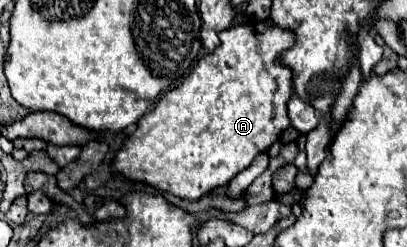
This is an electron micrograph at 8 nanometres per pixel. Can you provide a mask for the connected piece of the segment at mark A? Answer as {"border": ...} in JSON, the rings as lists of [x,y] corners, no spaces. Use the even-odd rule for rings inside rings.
{"border":[[[264,19],[224,29],[218,37],[220,45],[198,61],[182,85],[168,91],[156,107],[138,121],[138,129],[124,141],[124,147],[114,159],[114,171],[168,191],[180,199],[196,201],[210,189],[226,185],[236,173],[246,169],[258,153],[268,151],[268,147],[290,127],[286,103],[294,93],[292,69],[282,65],[278,57],[296,43],[294,33]]]}

